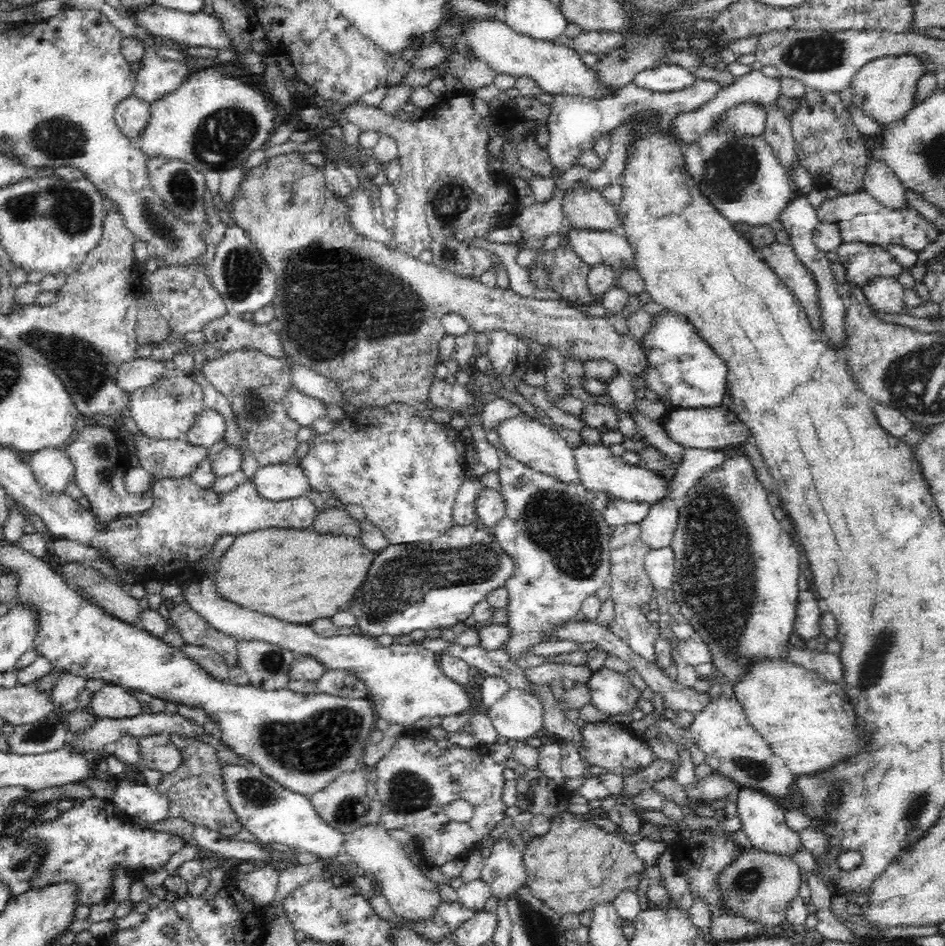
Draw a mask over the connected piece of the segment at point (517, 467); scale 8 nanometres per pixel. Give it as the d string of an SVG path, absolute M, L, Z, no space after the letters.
M512 455L500 460L502 468L497 470L500 482L500 492L504 495L505 514L498 522L498 526L491 529L496 541L502 545L506 553L510 553L515 562L514 576L508 580L510 606L506 608L508 621L511 627L511 639L503 647L513 660L518 661L522 656L529 654L529 649L539 643L552 641L549 631L556 624L574 619L581 610L583 600L595 592L610 577L610 526L605 521L602 512L594 509L592 498L588 499L587 488L566 484L536 472L530 466L516 460Z

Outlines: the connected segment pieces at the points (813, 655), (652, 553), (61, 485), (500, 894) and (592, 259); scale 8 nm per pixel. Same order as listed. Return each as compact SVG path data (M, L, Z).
M791 645L790 662L802 666L806 671L812 670L825 682L843 684L845 669L838 655L814 650L796 648Z
M671 546L648 551L645 556L645 571L656 590L664 593L673 588L675 561Z
M63 447L43 449L28 458L36 482L48 493L62 493L74 479L75 468Z
M498 840L485 858L480 879L490 887L491 896L507 904L516 890L528 884L528 875L523 863L522 850L512 842Z
M570 227L561 231L563 244L568 245L591 267L606 264L617 268L632 268L634 255L626 236L612 234L612 231L579 230Z

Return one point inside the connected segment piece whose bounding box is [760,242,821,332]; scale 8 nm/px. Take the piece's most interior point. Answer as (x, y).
(783, 259)

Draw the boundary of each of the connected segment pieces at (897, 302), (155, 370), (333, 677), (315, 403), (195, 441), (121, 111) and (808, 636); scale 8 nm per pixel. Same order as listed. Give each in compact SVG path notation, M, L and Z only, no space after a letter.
M876 275L869 278L864 283L862 289L868 305L872 306L873 308L882 310L883 312L890 312L891 314L906 314L904 311L904 309L907 307L904 300L904 289L902 289L902 284L898 282L898 278Z
M137 356L118 365L113 383L129 394L138 390L138 388L144 388L146 385L152 384L169 365L172 365L172 363L154 360L150 356Z
M328 670L317 681L317 693L352 699L369 697L367 685L348 670Z
M294 386L284 391L281 401L285 415L300 427L309 426L316 418L328 416L326 403L300 392Z
M204 408L196 417L192 428L187 432L187 442L192 445L210 448L224 438L226 420L215 409Z
M133 94L116 106L113 117L121 133L134 143L140 138L144 128L148 126L150 104L140 100Z
M800 590L798 593L798 612L794 632L801 636L804 642L816 638L820 633L820 620L824 612L823 603L810 590Z

